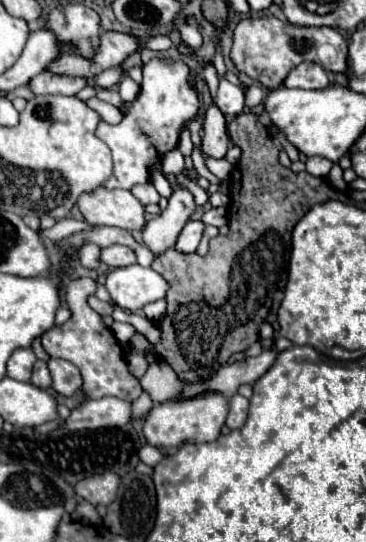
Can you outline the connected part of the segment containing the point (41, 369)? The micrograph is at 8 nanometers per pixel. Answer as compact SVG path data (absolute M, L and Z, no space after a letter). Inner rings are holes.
M43 360L35 362L31 384L35 384L37 388L43 388L43 390L51 388L51 376L49 376L49 370L47 370L47 362L43 362Z

